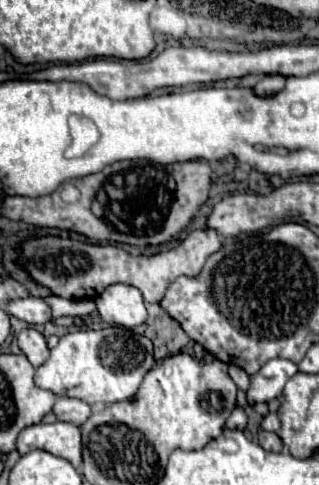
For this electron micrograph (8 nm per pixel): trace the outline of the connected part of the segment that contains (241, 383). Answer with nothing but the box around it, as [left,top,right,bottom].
[228,365,250,392]

